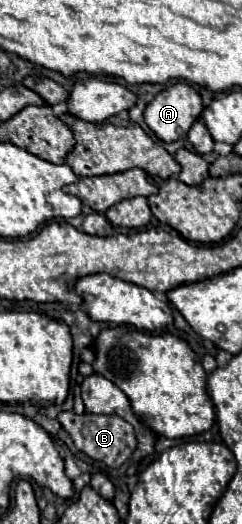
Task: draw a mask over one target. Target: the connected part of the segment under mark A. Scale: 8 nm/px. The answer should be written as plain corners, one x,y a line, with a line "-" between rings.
175,82
161,90
145,108
143,118
151,132
163,142
175,142
203,112
201,96
185,82

